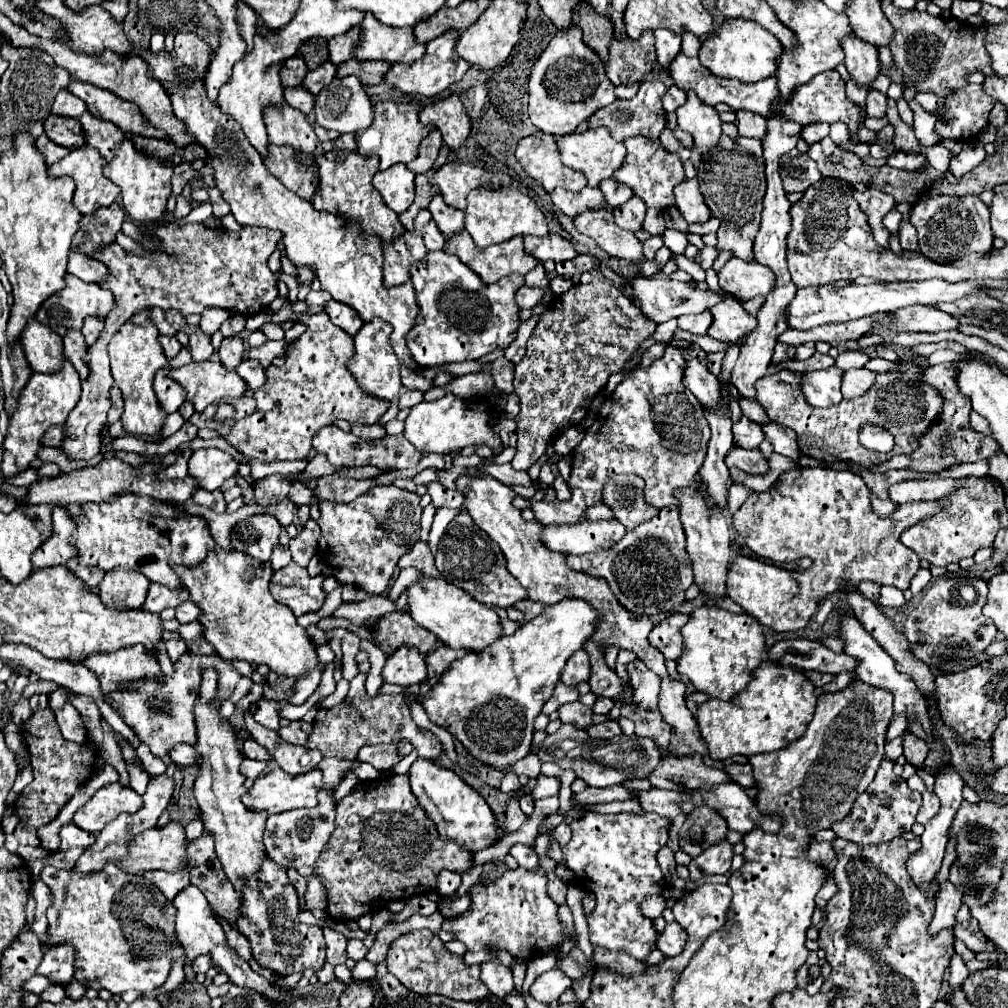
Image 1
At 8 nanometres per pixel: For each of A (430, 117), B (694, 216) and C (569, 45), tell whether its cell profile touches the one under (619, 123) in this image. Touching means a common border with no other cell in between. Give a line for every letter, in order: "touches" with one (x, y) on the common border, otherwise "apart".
A: apart
B: apart
C: touches (601, 107)

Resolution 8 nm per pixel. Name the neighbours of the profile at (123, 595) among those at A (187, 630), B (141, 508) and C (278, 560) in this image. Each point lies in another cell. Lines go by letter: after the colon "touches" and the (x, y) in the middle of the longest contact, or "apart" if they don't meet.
A: apart
B: touches (132, 569)
C: apart

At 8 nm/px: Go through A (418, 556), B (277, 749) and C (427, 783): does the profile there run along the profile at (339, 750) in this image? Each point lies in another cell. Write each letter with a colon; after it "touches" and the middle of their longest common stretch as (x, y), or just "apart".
A: apart
B: touches (316, 749)
C: touches (425, 758)

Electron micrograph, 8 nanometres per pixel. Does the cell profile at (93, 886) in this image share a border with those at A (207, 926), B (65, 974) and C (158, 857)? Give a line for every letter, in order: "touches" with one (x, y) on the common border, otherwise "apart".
A: touches (175, 925)
B: touches (74, 951)
C: touches (124, 870)

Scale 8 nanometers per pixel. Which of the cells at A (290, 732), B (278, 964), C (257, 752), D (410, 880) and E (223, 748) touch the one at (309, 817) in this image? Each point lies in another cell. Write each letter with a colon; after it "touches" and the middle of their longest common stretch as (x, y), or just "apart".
A: apart
B: touches (276, 862)
C: apart
D: touches (329, 837)
E: touches (263, 835)

